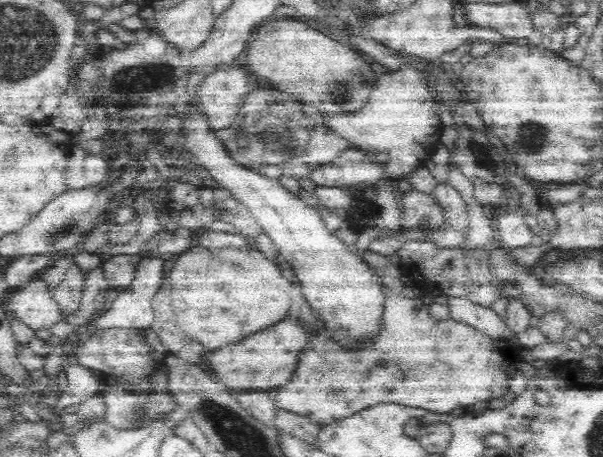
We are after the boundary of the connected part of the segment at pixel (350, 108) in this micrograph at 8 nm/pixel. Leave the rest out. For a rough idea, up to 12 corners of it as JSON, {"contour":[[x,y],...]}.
{"contour":[[298,20],[260,26],[246,68],[318,112],[359,111],[377,75]]}

